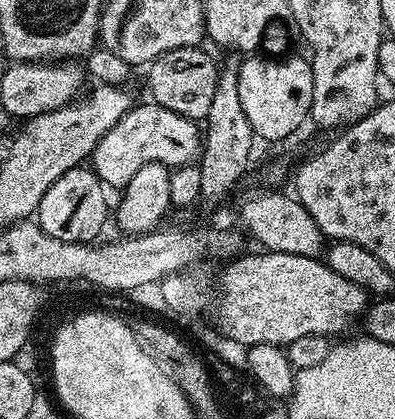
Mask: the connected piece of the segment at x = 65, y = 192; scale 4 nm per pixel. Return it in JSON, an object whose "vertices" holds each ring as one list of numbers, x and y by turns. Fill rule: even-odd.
{"vertices":[[86,165,75,166,45,196,41,196,41,204,37,211,39,226,49,232,49,236,57,236,57,240,66,242,94,243,100,237,103,225,109,222,109,206,107,210,107,194,104,184,94,170]]}

